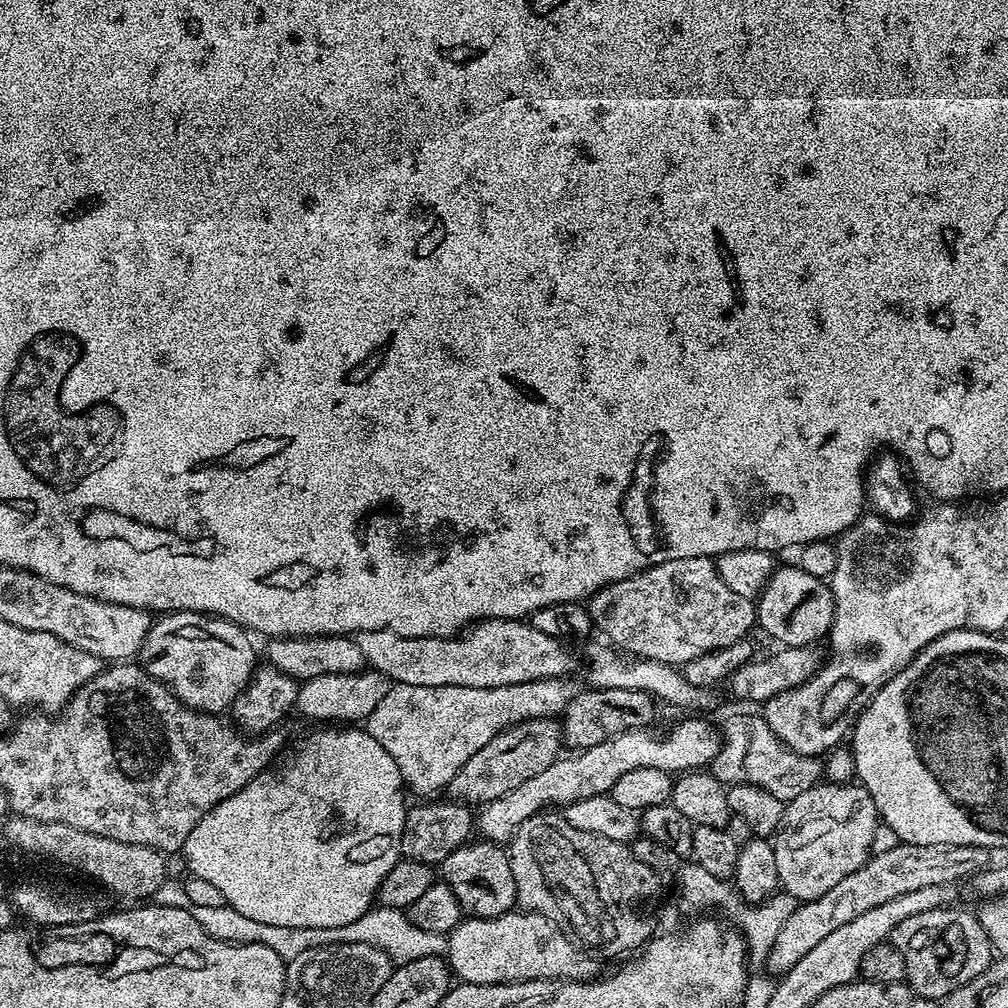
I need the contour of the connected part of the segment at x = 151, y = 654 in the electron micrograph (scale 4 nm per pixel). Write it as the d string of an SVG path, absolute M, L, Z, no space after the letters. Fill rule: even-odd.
M169 612L153 623L140 647L138 660L148 673L165 684L187 708L220 714L231 709L236 699L244 693L244 687L252 681L252 673L258 667L256 648L251 638L239 624L220 616L209 616L206 612Z

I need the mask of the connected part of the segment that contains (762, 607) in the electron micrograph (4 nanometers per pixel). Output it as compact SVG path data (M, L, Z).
M799 566L792 568L777 567L770 582L764 587L755 601L756 622L759 631L773 636L777 645L802 647L815 645L829 635L832 623L836 621L836 597L825 581L814 578L814 574L806 574Z

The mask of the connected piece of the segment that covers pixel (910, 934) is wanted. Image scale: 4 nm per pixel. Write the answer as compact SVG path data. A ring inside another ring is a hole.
M943 906L926 913L915 914L915 916L903 919L894 926L890 942L902 954L906 962L906 983L918 994L937 1002L943 1001L954 990L969 987L988 967L992 964L994 949L986 930L980 925L979 915L963 912L957 906Z

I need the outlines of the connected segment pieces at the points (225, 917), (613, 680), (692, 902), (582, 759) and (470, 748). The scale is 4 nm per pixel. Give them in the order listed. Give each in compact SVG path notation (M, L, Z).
M173 878L165 879L162 886L158 886L154 900L155 903L171 908L190 909L192 917L210 934L219 940L230 940L234 944L265 944L274 950L285 962L293 960L302 950L317 948L323 944L341 944L342 942L366 942L370 946L380 948L397 965L405 964L418 958L431 956L444 956L448 951L448 937L443 932L422 930L413 922L407 911L398 908L381 908L373 906L368 909L358 922L350 922L350 926L337 928L295 928L294 926L266 926L262 922L254 922L254 918L245 918L238 914L238 910L222 906L192 906L190 898L186 898L186 890L181 881Z
M612 646L604 648L592 648L588 652L588 681L594 688L617 688L618 690L642 690L650 692L657 701L668 704L677 704L685 708L685 713L696 714L701 708L701 713L712 714L720 704L720 696L708 686L697 686L683 679L681 673L673 665L654 662L653 660L641 660L639 658L625 658L618 654Z
M682 870L676 876L678 886L672 903L675 906L677 917L682 920L701 921L705 919L708 908L712 908L716 912L721 911L743 932L741 935L745 943L750 946L756 944L762 948L771 947L785 919L793 913L798 903L788 893L778 892L765 902L751 904L740 895L740 890L733 881L720 880L716 876L707 875L702 884L691 883L686 872Z
M708 718L684 719L688 720L674 725L665 736L652 732L651 727L631 728L614 734L606 742L598 742L598 746L561 755L559 760L546 766L542 774L534 774L534 778L522 782L522 786L514 786L510 794L483 805L478 812L479 835L493 842L511 841L522 822L537 816L540 812L582 802L583 799L594 798L595 795L609 795L614 782L618 782L618 778L622 778L622 774L627 774L629 770L653 768L683 774L711 765L713 758L718 754L722 739L717 725L715 728Z
M563 677L558 679L544 679L544 680L531 680L528 683L515 683L514 686L504 687L462 687L462 686L411 686L405 683L393 683L387 690L385 698L378 702L378 706L372 711L368 719L364 722L365 731L369 732L373 738L381 743L382 748L396 761L398 770L403 776L405 787L412 793L416 794L430 794L435 795L436 791L443 791L449 781L452 780L454 774L458 772L466 764L467 759L471 755L476 754L478 750L486 746L491 738L497 736L498 733L504 732L505 729L512 727L515 724L520 724L522 721L537 720L542 717L556 718L559 717L567 708L569 701L573 700L577 693L580 691L579 685L572 683L572 680L565 680Z

